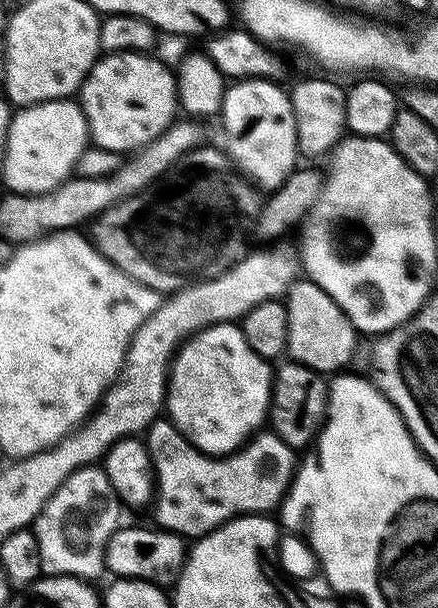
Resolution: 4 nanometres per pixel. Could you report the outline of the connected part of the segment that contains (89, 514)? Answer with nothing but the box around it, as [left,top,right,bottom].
[31,465,123,582]

